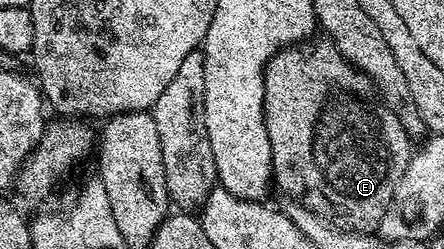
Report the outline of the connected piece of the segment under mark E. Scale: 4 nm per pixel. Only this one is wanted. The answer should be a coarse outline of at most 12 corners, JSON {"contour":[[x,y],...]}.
{"contour":[[328,38],[264,74],[273,183],[377,229],[412,138]]}

